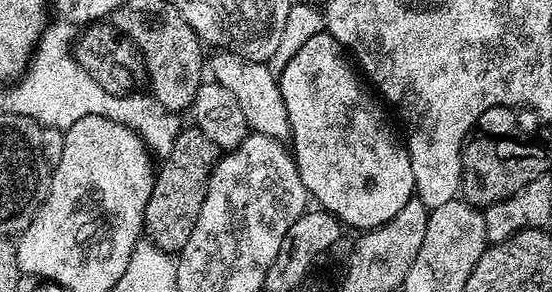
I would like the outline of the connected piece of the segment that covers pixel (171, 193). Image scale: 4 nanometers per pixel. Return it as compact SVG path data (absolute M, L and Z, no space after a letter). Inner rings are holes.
M196 127L186 128L175 139L171 151L164 154L165 166L160 166L153 186L153 198L145 212L147 237L165 253L180 254L195 231L199 211L203 211L203 199L207 199L207 187L217 166L219 150L207 135Z

